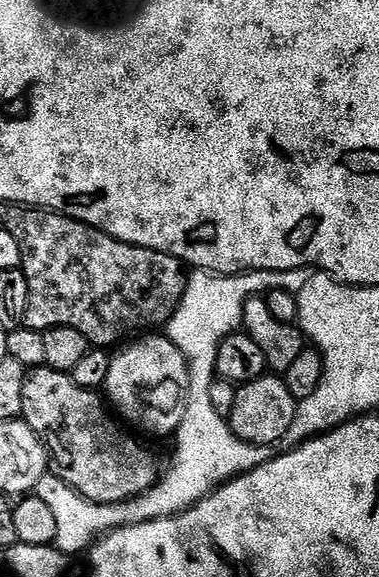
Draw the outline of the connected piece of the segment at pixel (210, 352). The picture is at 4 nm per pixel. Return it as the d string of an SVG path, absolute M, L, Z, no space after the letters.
M190 272L183 299L167 326L169 340L175 343L175 347L179 347L189 368L189 391L185 394L183 419L175 434L177 450L173 453L169 470L166 473L164 470L158 481L143 495L114 505L91 503L91 499L79 495L58 477L46 475L39 479L35 495L43 499L47 508L55 514L55 524L59 526L55 544L64 553L84 554L94 542L114 529L186 513L192 505L199 504L225 482L273 460L274 446L252 445L239 439L233 434L228 420L219 416L215 407L211 407L211 383L217 377L219 347L223 339L242 328L237 281L236 276L224 273Z

